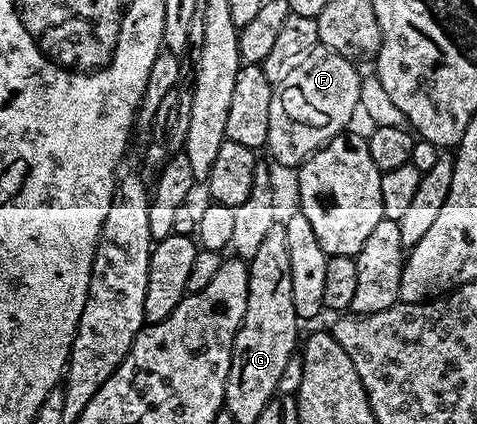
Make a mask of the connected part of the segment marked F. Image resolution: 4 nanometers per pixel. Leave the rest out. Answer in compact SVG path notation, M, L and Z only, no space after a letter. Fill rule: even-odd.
M318 48L315 52L311 52L311 56L307 56L307 60L303 60L303 64L299 64L299 68L295 68L295 72L291 72L291 76L287 76L287 80L276 83L273 95L271 96L271 116L269 117L269 140L267 150L273 153L273 158L281 166L293 166L292 168L300 167L301 163L306 162L311 155L317 150L322 150L336 134L342 133L346 129L345 126L353 118L353 113L358 113L361 104L361 80L363 77L362 71L356 70L354 63L348 58L339 56L334 50Z

